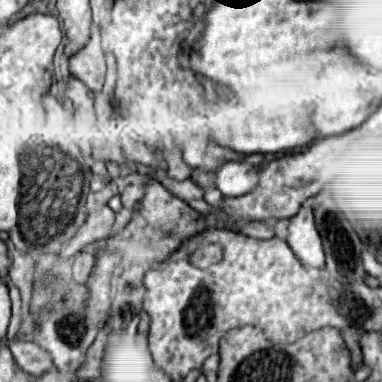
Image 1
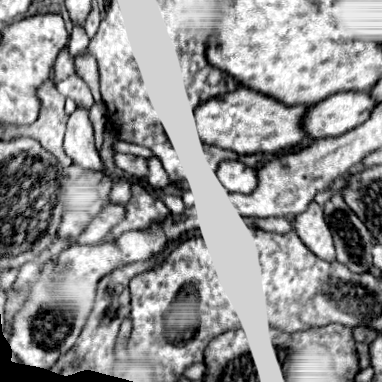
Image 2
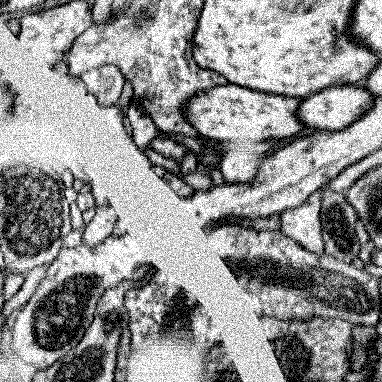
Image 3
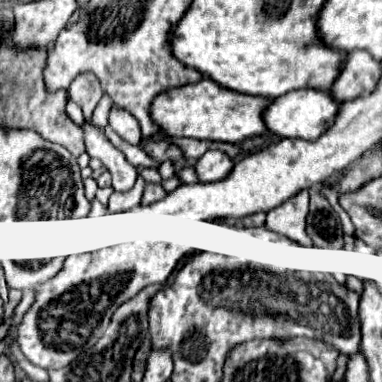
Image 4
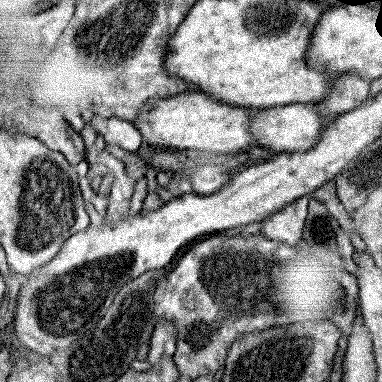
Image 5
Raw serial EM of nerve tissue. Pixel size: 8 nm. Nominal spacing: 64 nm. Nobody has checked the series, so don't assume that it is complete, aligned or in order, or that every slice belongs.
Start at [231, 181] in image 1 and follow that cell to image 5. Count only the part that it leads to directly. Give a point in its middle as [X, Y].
[205, 179]

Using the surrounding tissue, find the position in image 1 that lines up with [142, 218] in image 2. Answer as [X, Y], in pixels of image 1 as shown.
[157, 214]

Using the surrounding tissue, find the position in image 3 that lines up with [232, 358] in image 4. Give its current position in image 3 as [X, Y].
[217, 359]

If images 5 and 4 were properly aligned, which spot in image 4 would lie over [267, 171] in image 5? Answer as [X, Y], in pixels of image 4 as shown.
[268, 159]

